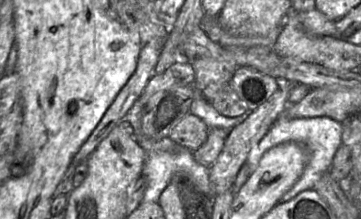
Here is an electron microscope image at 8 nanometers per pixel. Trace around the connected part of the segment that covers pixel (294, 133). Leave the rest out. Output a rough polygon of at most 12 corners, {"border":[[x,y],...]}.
{"border":[[281,114],[252,148],[254,172],[263,155],[299,142],[308,161],[280,203],[314,188],[329,172],[342,143],[343,125],[329,117]]}

